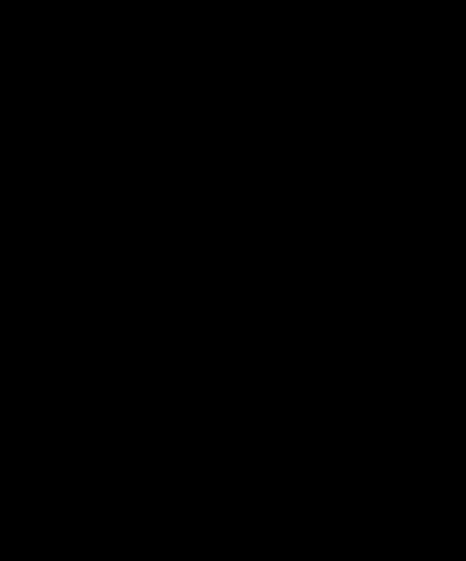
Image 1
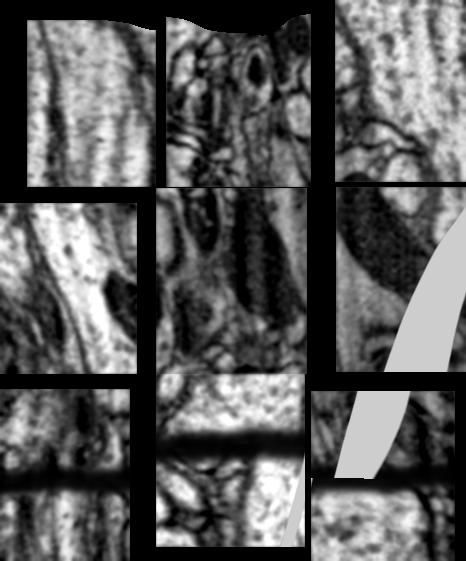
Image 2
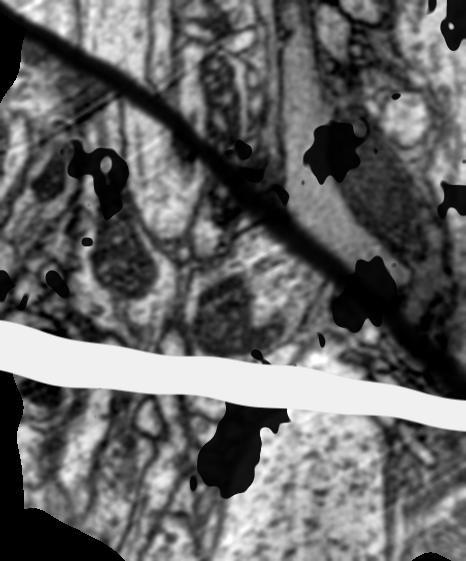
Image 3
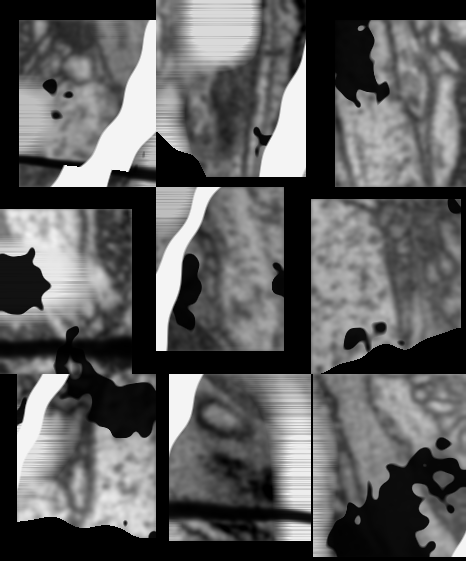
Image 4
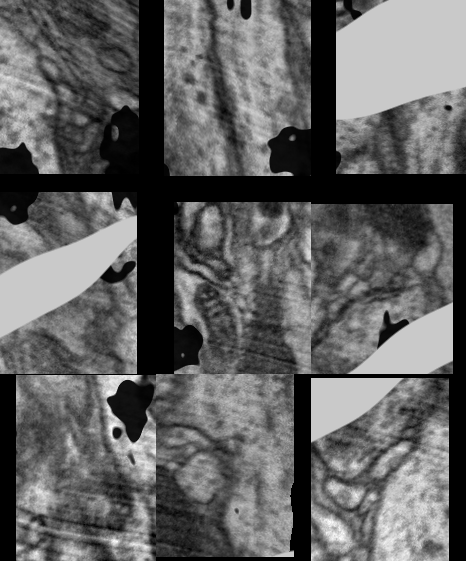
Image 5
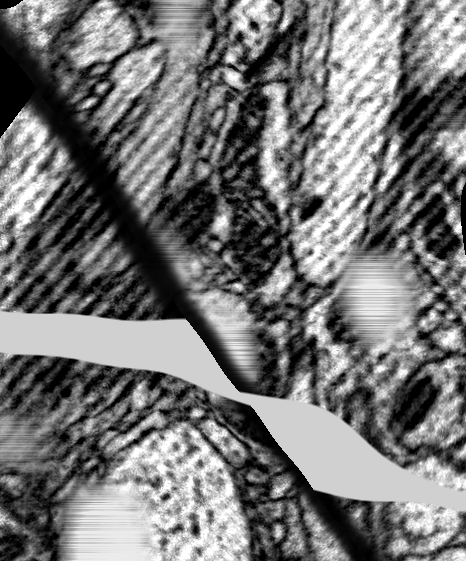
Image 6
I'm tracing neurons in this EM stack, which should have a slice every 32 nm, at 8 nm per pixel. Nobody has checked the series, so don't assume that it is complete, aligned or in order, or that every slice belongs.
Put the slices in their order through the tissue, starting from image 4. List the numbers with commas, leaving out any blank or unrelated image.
4, 6, 3, 2, 5

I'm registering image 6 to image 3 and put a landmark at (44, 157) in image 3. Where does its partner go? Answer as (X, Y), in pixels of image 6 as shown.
(448, 217)

